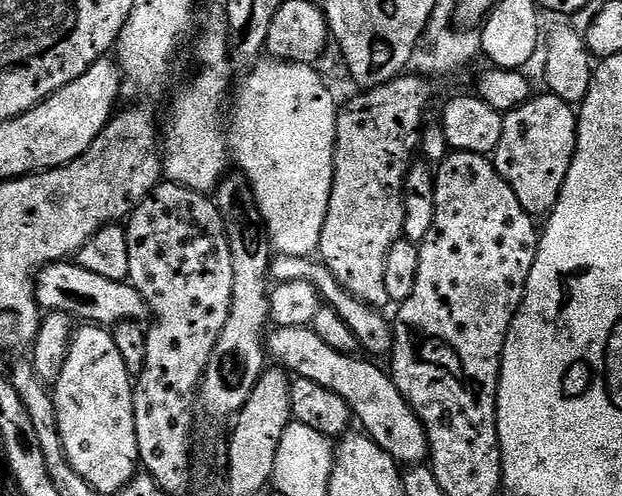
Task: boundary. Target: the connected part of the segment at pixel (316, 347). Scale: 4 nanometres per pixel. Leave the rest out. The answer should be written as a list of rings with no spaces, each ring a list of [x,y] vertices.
[[[310,326],[277,327],[268,338],[268,354],[294,378],[312,380],[312,384],[320,384],[320,388],[336,392],[336,396],[348,404],[357,425],[359,422],[363,426],[359,427],[366,437],[384,448],[384,452],[388,452],[388,456],[392,456],[395,462],[408,467],[425,463],[429,459],[430,445],[426,429],[383,367],[381,370],[370,362],[364,362],[360,356],[338,352],[331,345],[324,344]]]

